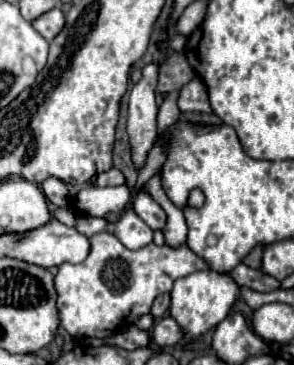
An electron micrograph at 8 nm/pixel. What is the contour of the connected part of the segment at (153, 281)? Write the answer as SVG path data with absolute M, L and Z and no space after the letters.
M102 230L90 238L90 254L80 264L60 264L56 272L56 288L58 288L58 310L60 324L72 336L82 338L108 338L112 330L130 324L140 316L150 312L150 306L156 296L172 290L176 278L188 276L196 270L206 270L206 262L190 248L170 248L148 244L140 250L128 250L114 234Z

